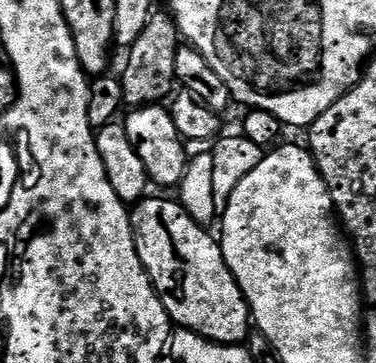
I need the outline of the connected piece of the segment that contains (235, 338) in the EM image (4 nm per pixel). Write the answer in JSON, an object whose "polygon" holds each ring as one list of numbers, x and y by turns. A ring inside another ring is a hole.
{"polygon":[[145,198,131,209,132,233,136,235,138,258,151,278,152,285,160,296,162,306,166,306,168,316,177,329,193,332,216,344,243,345,250,335,250,313,242,290,226,266,226,258,220,249,220,241,208,233,203,224,194,222,190,214,175,199,151,200]]}

